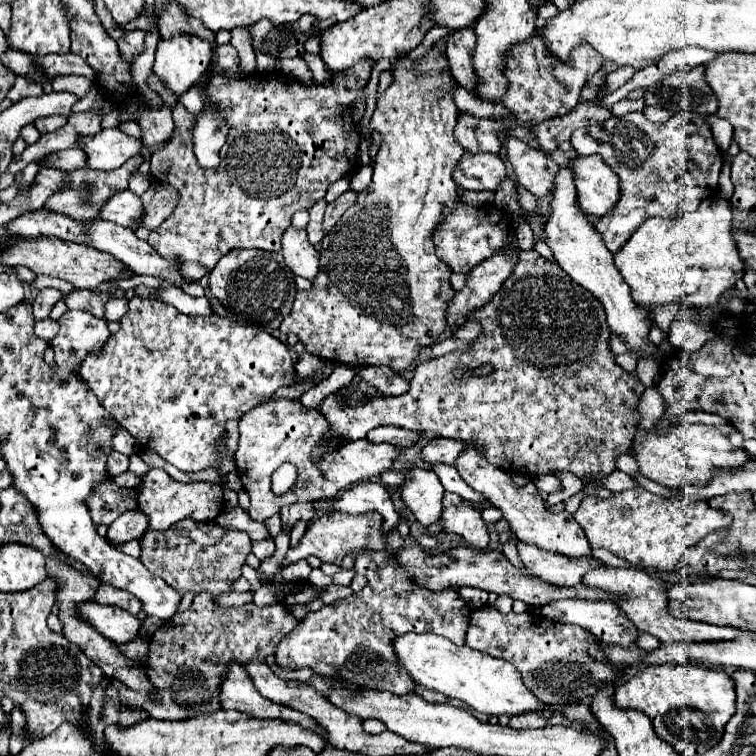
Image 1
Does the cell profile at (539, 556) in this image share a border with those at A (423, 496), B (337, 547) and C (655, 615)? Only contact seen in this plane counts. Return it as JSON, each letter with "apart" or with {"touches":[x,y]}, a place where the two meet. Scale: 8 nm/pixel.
{"A":"apart","B":"apart","C":{"touches":[589,570]}}

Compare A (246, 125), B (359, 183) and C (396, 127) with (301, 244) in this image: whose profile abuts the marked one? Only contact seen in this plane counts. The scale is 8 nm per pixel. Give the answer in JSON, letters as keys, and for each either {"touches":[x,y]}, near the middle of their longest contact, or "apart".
{"A":{"touches":[282,237]},"B":"apart","C":{"touches":[318,268]}}

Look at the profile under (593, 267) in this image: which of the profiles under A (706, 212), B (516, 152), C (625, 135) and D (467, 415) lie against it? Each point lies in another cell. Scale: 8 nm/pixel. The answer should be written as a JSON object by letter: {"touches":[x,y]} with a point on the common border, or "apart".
{"A":{"touches":[627,283]},"B":{"touches":[553,180]},"C":{"touches":[602,238]},"D":{"touches":[588,290]}}

